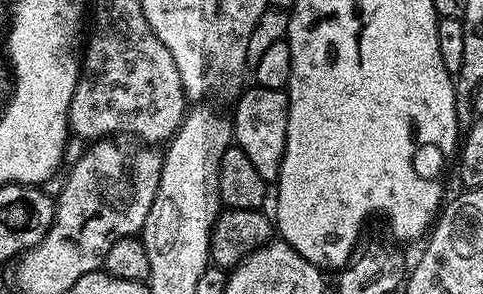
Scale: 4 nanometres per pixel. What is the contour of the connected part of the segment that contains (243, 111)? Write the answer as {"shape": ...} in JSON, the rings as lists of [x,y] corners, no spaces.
{"shape":[[[257,85],[243,90],[237,96],[232,122],[234,124],[234,143],[241,151],[248,153],[252,166],[267,181],[277,180],[278,167],[284,157],[284,145],[288,137],[288,113],[290,96],[285,90],[264,89]]]}

